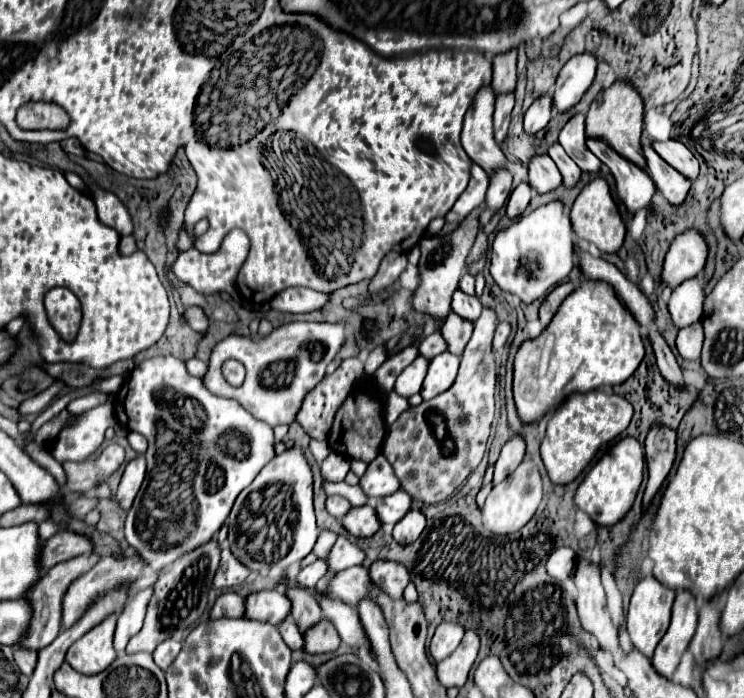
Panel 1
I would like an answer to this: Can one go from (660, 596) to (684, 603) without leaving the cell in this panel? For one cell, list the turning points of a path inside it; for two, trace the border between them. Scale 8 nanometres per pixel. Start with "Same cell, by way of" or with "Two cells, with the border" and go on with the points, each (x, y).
Two cells, with the border (650, 659), (653, 657), (657, 644), (661, 641), (666, 629), (669, 627), (675, 592)

